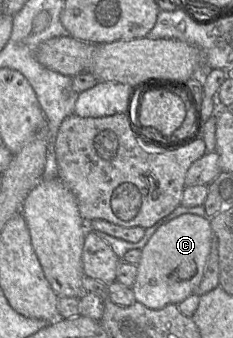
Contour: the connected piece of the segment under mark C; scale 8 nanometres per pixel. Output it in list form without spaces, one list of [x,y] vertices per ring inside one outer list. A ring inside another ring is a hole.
[[[182,214],[161,225],[141,250],[142,255],[137,265],[137,275],[131,287],[135,300],[150,309],[162,309],[169,304],[178,305],[195,290],[202,281],[208,257],[211,251],[213,231],[210,219],[195,214]]]

